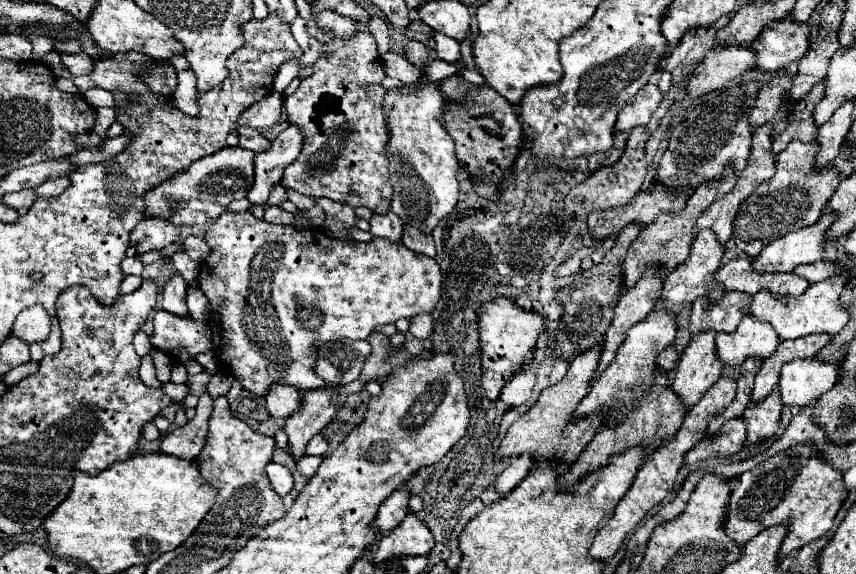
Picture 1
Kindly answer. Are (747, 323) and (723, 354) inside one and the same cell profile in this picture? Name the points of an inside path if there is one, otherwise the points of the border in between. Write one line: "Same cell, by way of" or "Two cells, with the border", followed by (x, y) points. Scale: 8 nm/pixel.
Same cell, by way of (747, 339), (729, 353)

